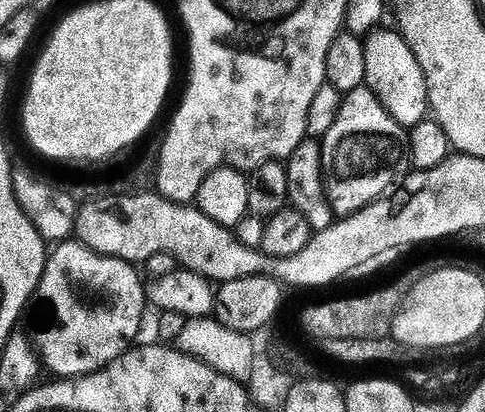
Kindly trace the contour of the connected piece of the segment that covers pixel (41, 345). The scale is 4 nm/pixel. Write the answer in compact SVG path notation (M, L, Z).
M68 239L56 244L50 250L47 266L39 284L37 305L43 308L43 326L39 334L34 335L33 345L40 362L59 379L78 379L106 369L122 353L136 344L139 328L143 325L143 312L148 312L149 302L145 281L139 278L134 264L116 257L106 257L93 251L78 239Z

